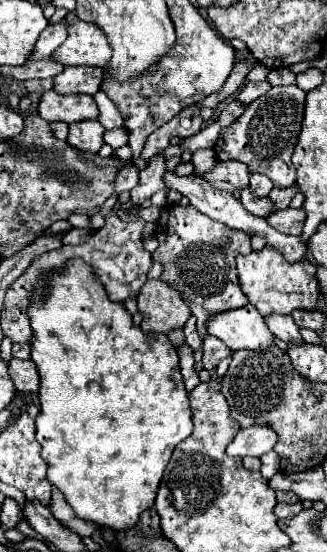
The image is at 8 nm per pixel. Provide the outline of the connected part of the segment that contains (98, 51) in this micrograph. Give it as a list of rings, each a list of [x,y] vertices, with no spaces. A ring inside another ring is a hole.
[[[73,17],[67,25],[67,39],[53,53],[53,59],[65,67],[71,65],[103,67],[111,59],[111,47],[105,33],[95,23],[87,23]]]

